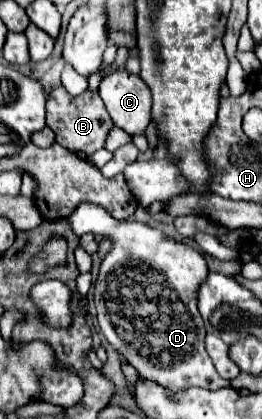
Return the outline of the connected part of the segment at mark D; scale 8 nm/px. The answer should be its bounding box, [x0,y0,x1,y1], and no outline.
[66,203,230,391]

